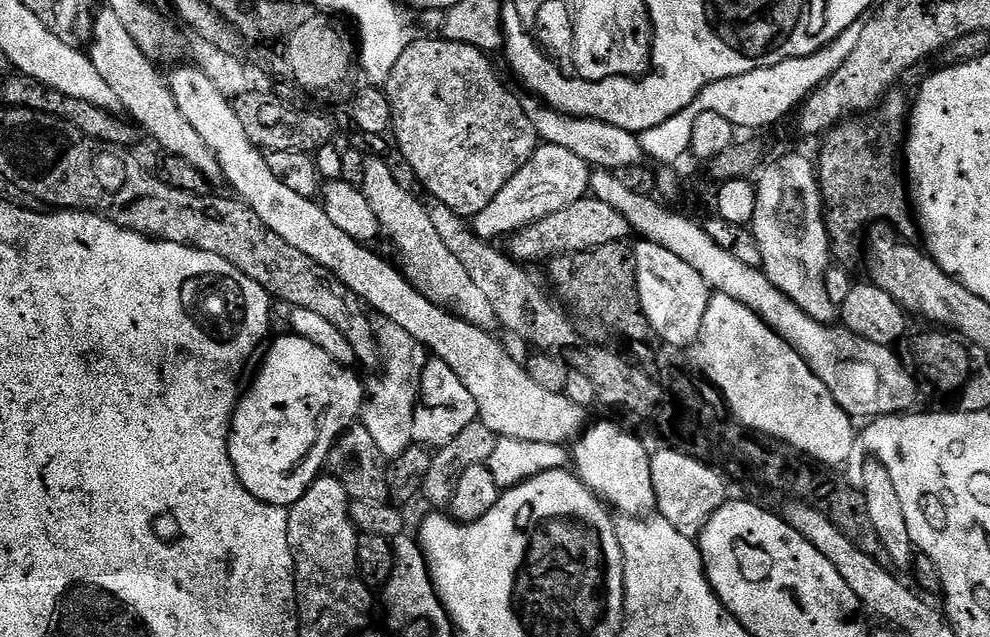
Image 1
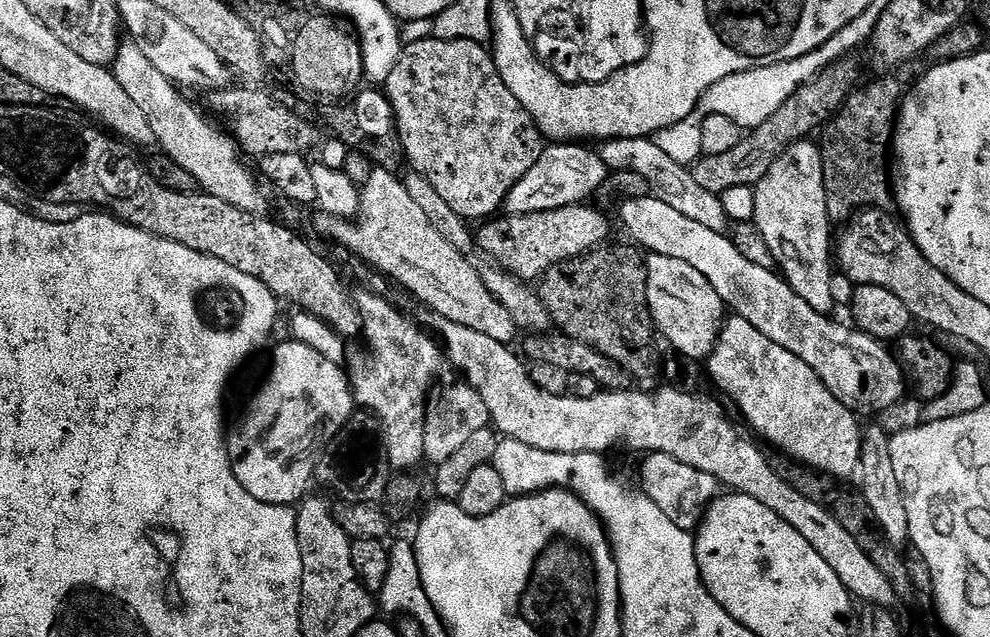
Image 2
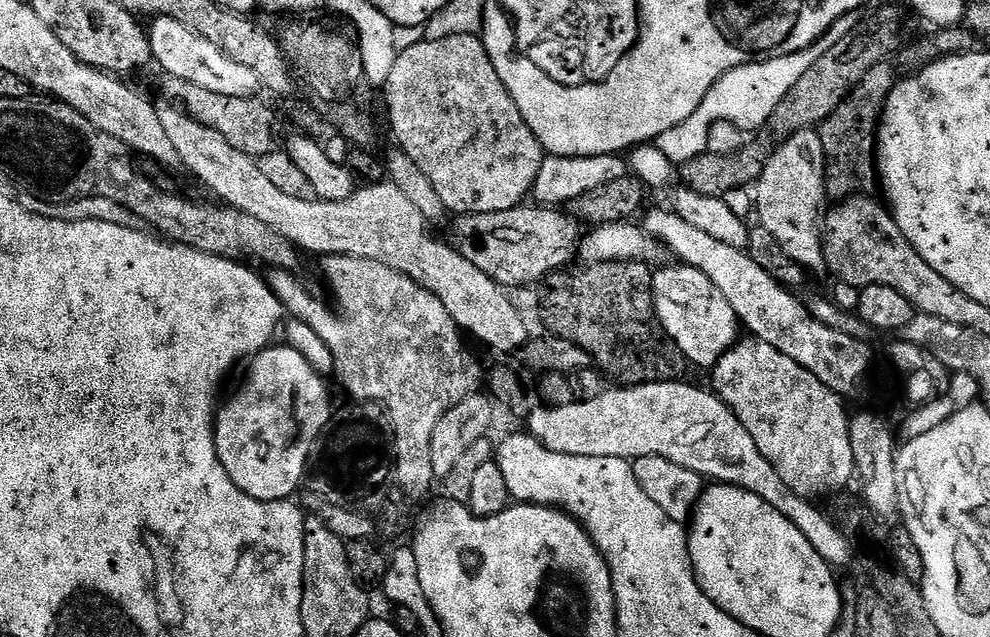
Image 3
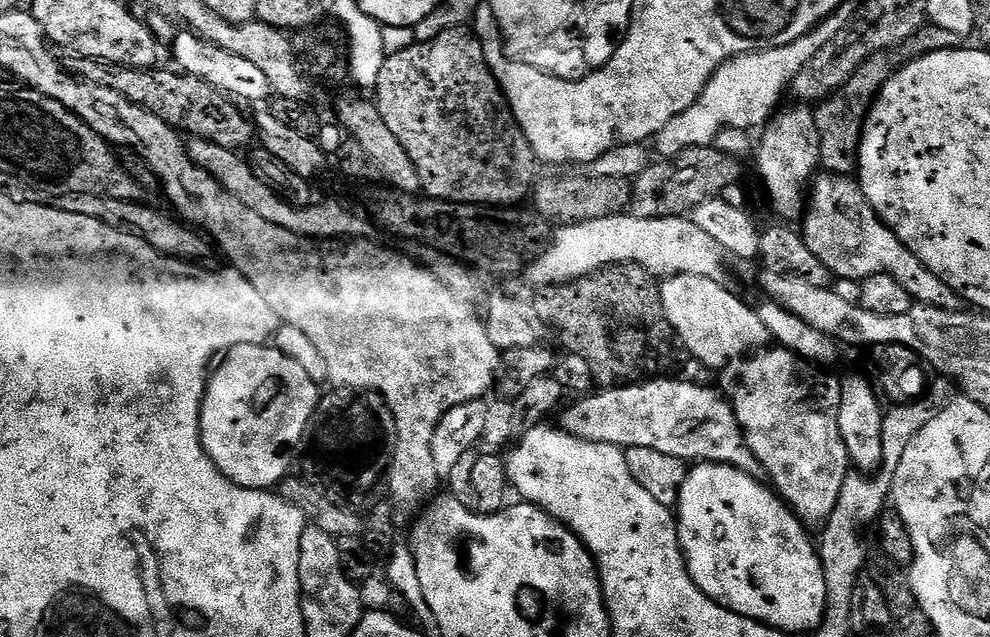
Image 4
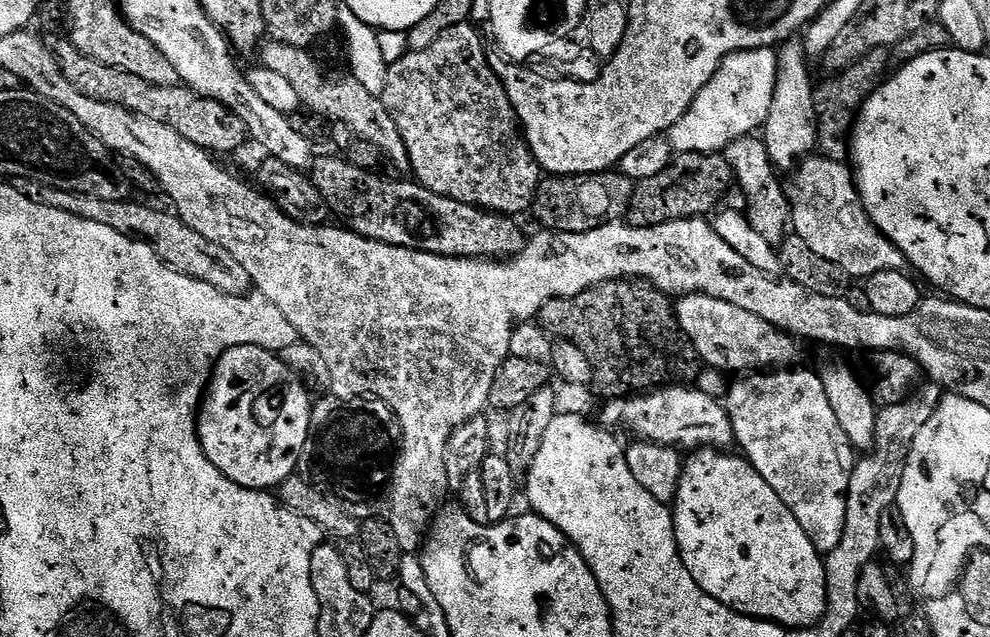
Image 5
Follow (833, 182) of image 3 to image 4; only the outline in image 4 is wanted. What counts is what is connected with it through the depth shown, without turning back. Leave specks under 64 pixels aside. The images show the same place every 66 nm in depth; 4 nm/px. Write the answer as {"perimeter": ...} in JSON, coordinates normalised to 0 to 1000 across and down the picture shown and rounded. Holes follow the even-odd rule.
{"perimeter":[[[888,82],[885,88],[880,88],[863,122],[848,138],[842,151],[836,152],[823,171],[824,196],[826,198],[826,217],[828,218],[828,264],[833,272],[842,276],[861,276],[866,268],[869,254],[869,220],[873,215],[873,195],[877,190],[877,176],[884,155],[895,135],[897,124],[901,121],[903,111],[903,94],[896,82]]]}

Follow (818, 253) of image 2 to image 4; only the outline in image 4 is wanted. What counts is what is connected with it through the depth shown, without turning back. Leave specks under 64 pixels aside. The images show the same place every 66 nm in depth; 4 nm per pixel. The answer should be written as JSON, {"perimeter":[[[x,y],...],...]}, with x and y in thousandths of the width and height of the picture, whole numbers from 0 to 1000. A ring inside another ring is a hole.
{"perimeter":[[[816,166],[804,168],[808,170],[793,168],[785,174],[780,187],[771,196],[767,209],[769,214],[766,214],[766,231],[762,239],[768,273],[772,279],[772,292],[776,298],[776,314],[780,319],[781,330],[789,339],[785,341],[792,349],[802,349],[798,345],[804,344],[807,347],[813,338],[814,303],[828,264],[824,177]]]}

